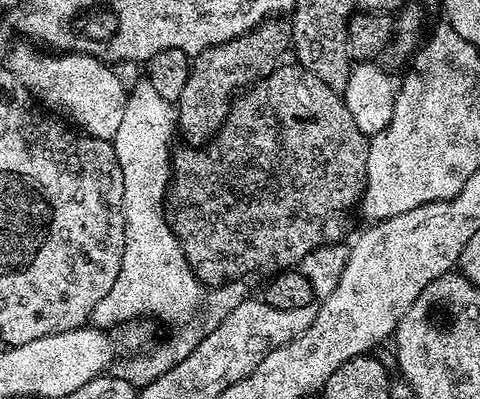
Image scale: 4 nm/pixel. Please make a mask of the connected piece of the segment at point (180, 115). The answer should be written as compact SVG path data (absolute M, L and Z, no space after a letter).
M270 18L259 25L258 28L252 28L249 32L244 32L238 38L228 42L219 43L218 46L207 47L195 53L191 61L190 74L187 76L185 89L176 101L176 124L179 133L183 134L183 140L189 147L203 147L219 131L228 116L231 98L251 87L259 80L263 80L273 72L274 69L285 59L284 51L289 51L292 42L292 26L287 19Z

